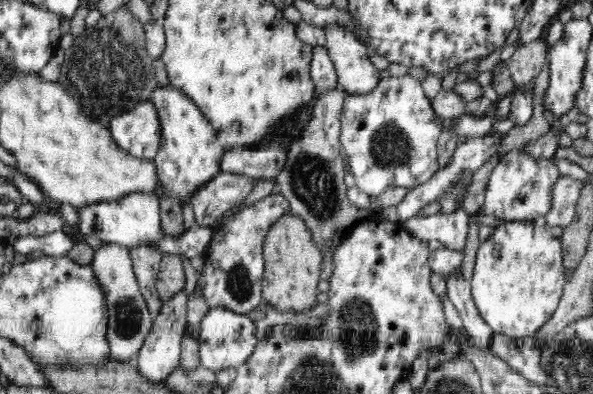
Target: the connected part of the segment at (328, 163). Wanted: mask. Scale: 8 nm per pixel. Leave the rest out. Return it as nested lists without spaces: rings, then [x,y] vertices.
[[[337,85],[336,89],[332,88],[315,96],[309,121],[303,125],[297,140],[285,149],[286,161],[276,176],[276,189],[289,201],[290,211],[295,216],[301,217],[309,227],[314,244],[321,247],[323,239],[329,239],[331,235],[337,241],[337,233],[353,225],[357,219],[361,219],[363,211],[357,211],[357,207],[351,205],[345,195],[347,187],[343,177],[347,174],[347,170],[345,159],[341,157],[339,150],[341,115],[349,93],[341,91]]]

